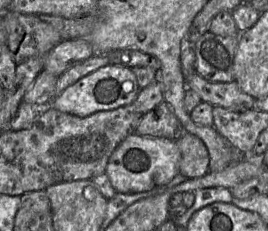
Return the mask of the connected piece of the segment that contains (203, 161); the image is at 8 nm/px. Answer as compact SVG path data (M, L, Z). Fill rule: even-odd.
M190 133L176 140L181 153L179 174L187 179L200 178L209 172L209 153L203 141Z

